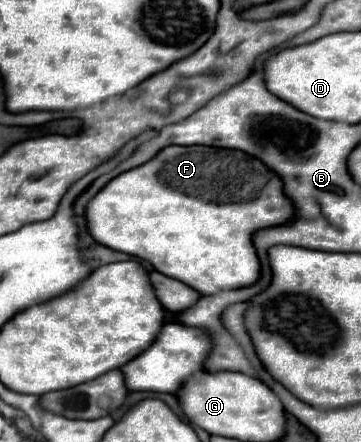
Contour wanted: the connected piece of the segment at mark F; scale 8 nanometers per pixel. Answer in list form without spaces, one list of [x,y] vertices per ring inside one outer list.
[[[167,146],[145,166],[113,178],[87,206],[93,238],[113,250],[151,262],[161,274],[181,280],[201,294],[237,290],[259,280],[261,264],[253,234],[295,220],[295,206],[283,194],[283,182],[261,160],[241,152],[207,146]]]

